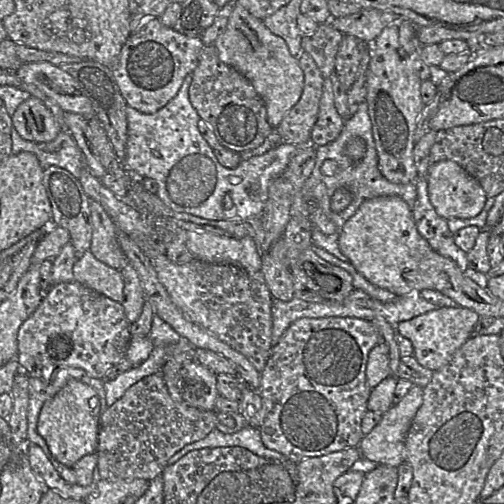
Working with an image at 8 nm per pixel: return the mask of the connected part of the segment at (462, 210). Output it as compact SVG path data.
M443 160L432 164L429 167L427 183L432 205L438 215L446 220L474 218L482 212L488 199L479 182L452 160Z

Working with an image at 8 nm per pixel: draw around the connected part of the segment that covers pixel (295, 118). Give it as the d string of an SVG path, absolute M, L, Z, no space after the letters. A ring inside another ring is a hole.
M300 53L295 57L304 73L303 91L299 101L288 111L277 127L277 131L281 136L282 144L308 145L318 118L325 79L313 58L307 53Z

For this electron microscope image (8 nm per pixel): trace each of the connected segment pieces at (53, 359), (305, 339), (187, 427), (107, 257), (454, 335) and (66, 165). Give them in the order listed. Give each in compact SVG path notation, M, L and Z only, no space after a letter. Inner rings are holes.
M76 281L55 284L45 294L40 305L23 322L18 331L18 361L27 371L39 370L45 364L71 366L85 370L91 377L104 379L111 368L126 357L131 334L131 323L121 302L86 287Z
M354 317L302 318L295 321L284 333L279 342L272 346L265 368L261 372L259 394L263 404L263 420L259 426L263 444L283 454L294 462L305 458L318 457L333 452L356 447L358 448L364 434L361 430L363 416L368 412L367 402L371 389L366 381L366 365L368 355L373 347L380 342L380 336L371 321Z
M162 373L149 375L127 389L125 394L107 406L99 420L97 456L98 477L109 481L141 478L152 481L170 465L170 458L187 444L205 438L216 429L217 411L203 410L175 401L168 392Z
M90 201L89 207L92 226L90 252L104 264L122 269L128 260L119 245L117 227L98 202Z
M439 307L395 325L397 334L409 339L414 348L414 356L425 368L433 372L442 369L453 358L455 352L476 332L480 315L461 307Z
M13 128L11 138L12 154L31 152L36 155L43 167L63 168L78 179L88 168L86 158L66 130L61 130L50 142L32 142L23 139Z

